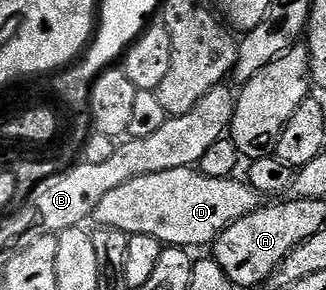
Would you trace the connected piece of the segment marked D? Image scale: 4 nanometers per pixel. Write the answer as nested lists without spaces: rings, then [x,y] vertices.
[[[197,167],[177,168],[176,170],[160,170],[160,174],[144,174],[124,182],[124,186],[116,186],[116,190],[108,190],[104,198],[100,198],[100,206],[96,206],[93,219],[101,227],[112,230],[124,230],[131,237],[136,234],[148,234],[156,238],[163,246],[173,246],[187,250],[195,250],[201,244],[213,245],[232,222],[252,214],[260,206],[260,197],[248,182],[242,184],[238,178],[208,178]]]

